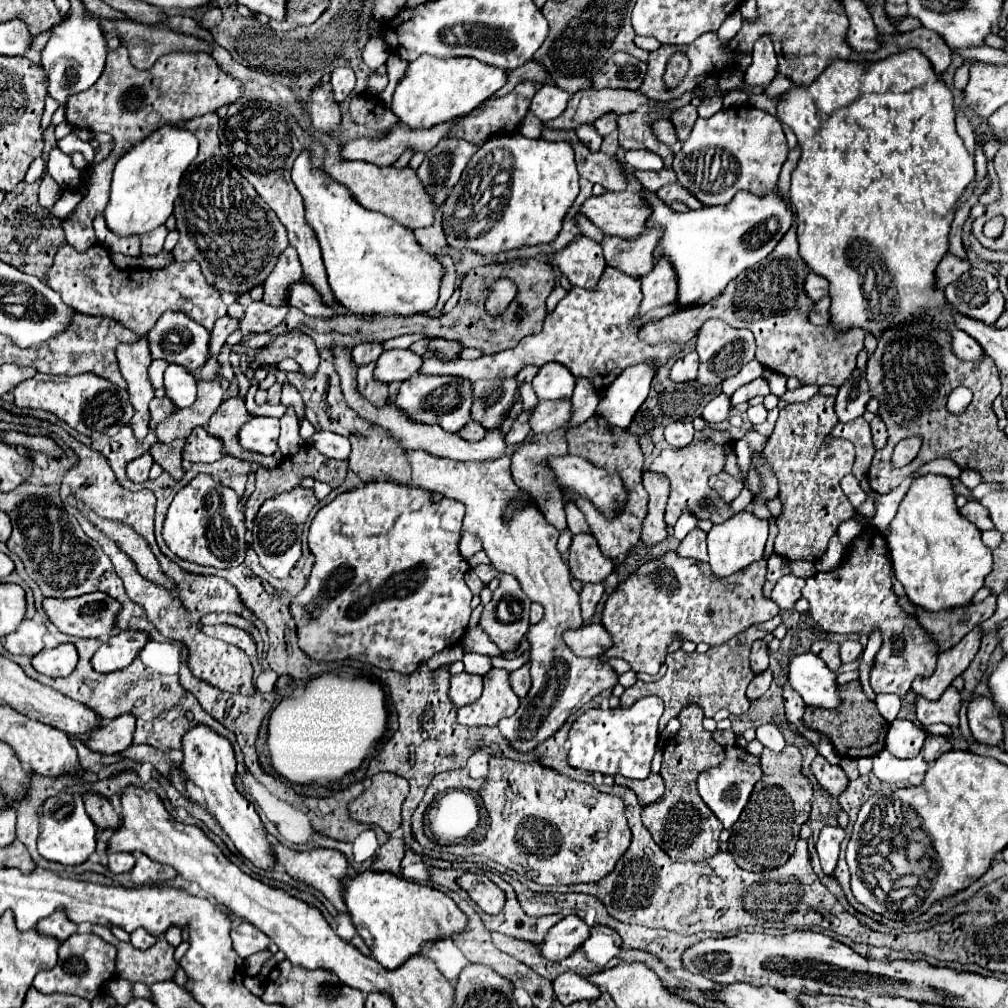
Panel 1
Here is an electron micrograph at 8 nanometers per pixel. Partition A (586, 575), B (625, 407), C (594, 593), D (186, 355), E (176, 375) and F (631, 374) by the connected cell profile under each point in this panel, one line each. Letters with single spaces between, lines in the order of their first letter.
A
B F
C
D
E

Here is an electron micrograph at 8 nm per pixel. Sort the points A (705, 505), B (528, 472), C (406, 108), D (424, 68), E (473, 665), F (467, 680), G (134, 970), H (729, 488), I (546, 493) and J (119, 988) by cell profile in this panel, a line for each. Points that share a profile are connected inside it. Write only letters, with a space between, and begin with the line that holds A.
A
B I
C D
E
F
G
H
J

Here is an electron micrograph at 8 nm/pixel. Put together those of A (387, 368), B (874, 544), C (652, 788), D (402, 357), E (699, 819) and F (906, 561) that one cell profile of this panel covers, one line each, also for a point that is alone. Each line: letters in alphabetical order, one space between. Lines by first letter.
A D
B
C
E
F

